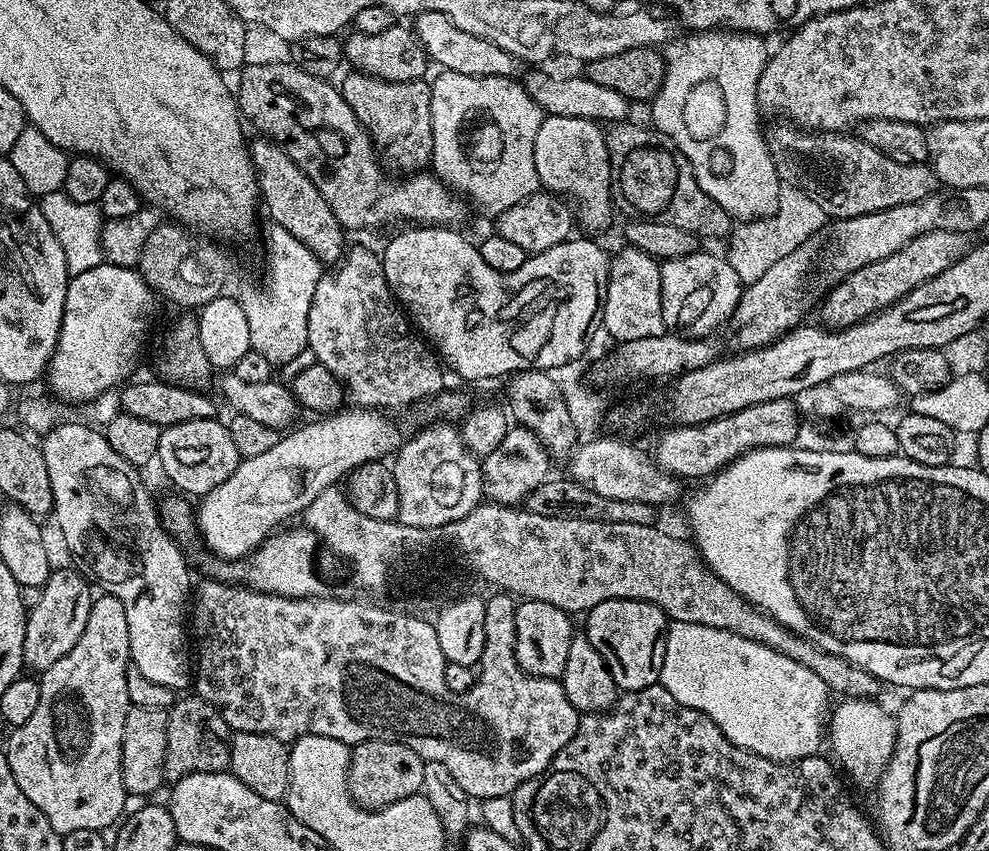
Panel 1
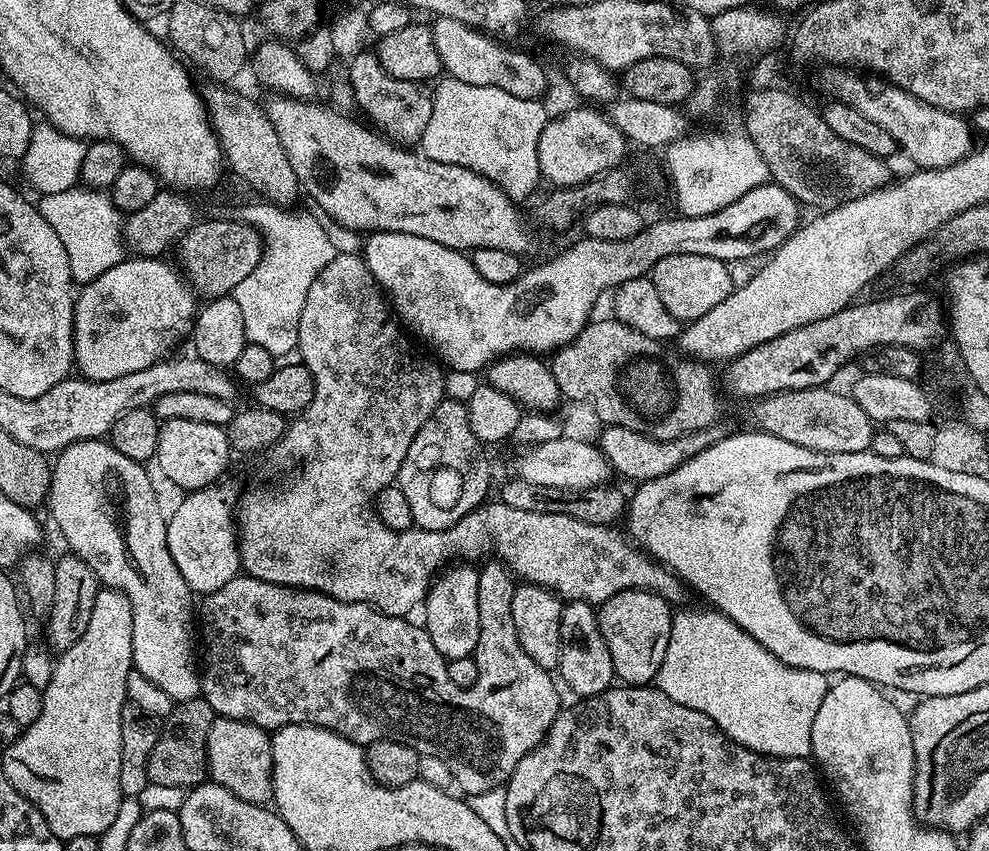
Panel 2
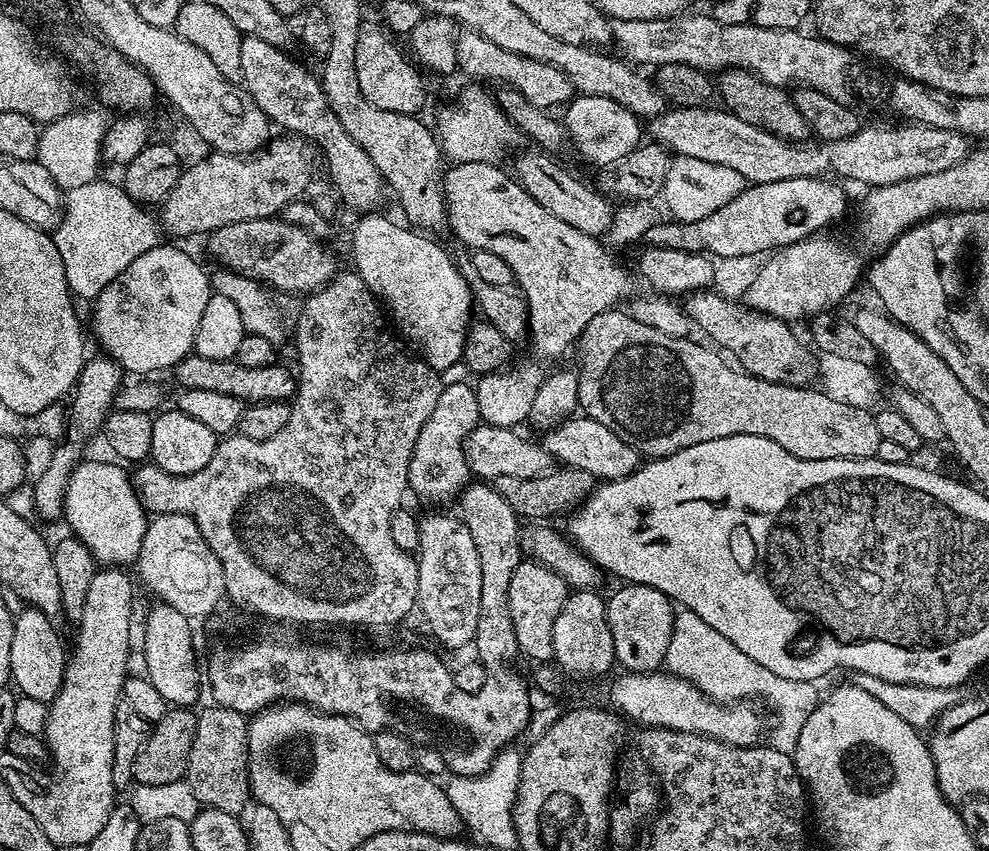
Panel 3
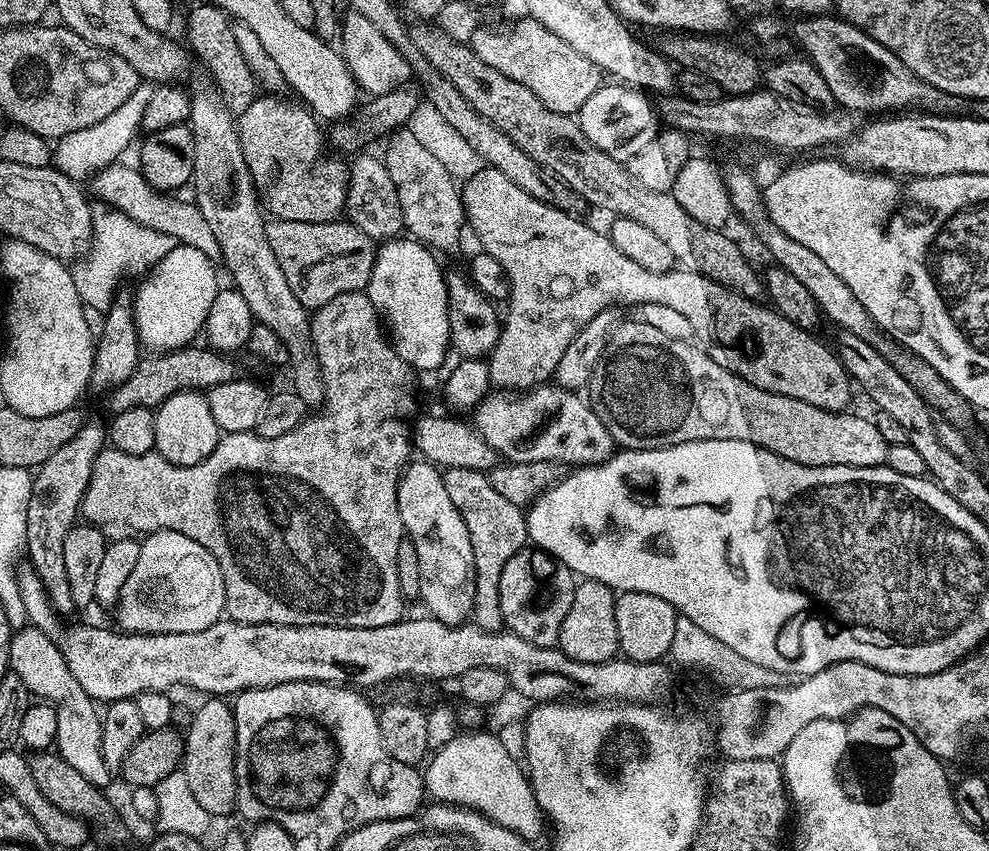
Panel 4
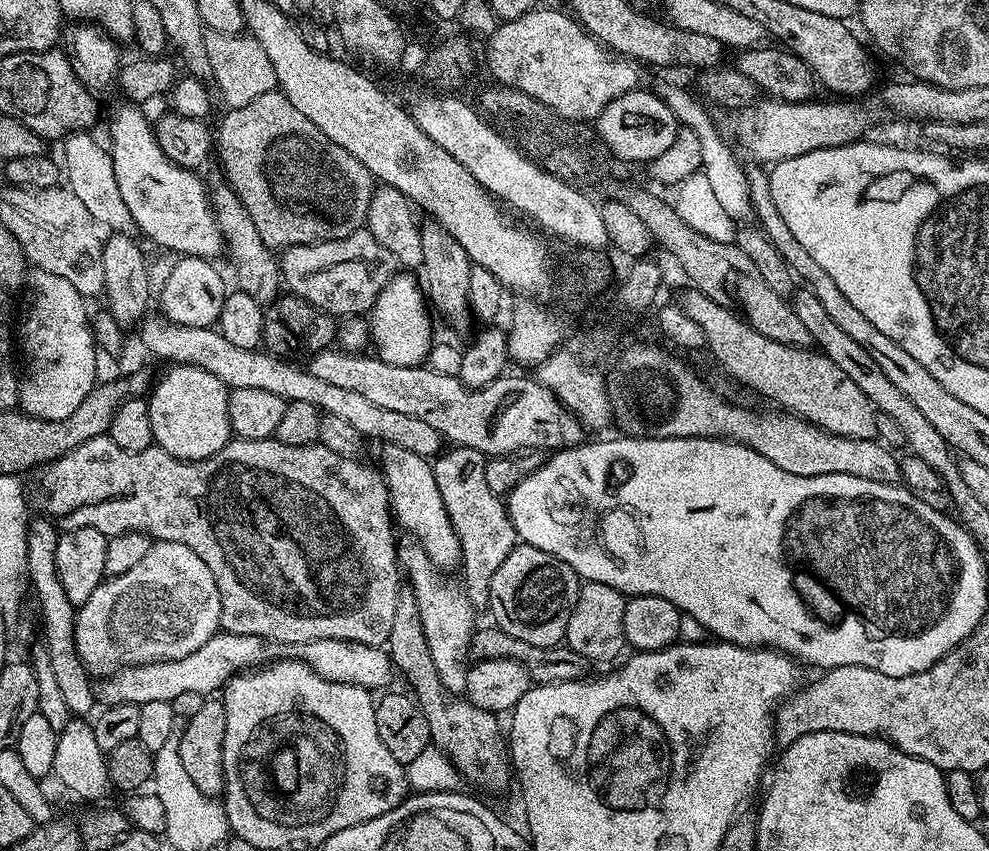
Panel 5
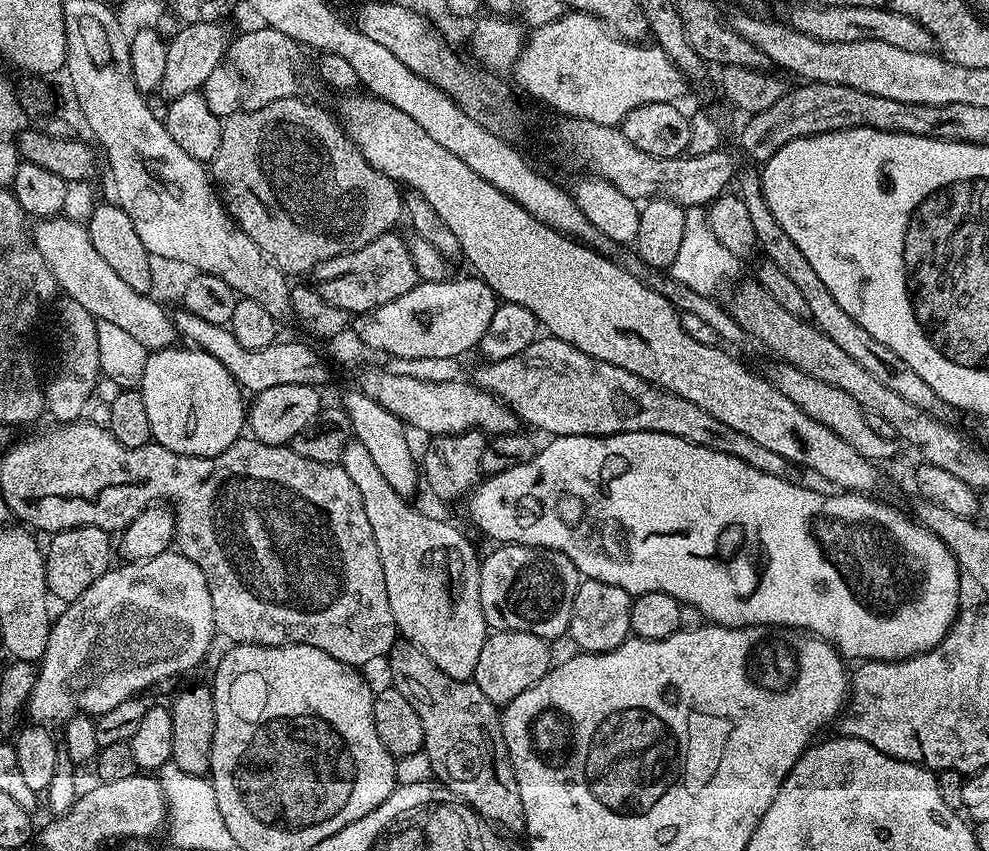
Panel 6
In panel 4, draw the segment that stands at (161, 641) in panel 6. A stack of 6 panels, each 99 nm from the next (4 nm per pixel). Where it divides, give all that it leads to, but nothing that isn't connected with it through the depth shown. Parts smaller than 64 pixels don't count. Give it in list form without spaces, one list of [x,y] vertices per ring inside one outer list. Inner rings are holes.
[[[178,530],[147,533],[140,540],[138,562],[130,573],[130,578],[126,578],[126,586],[122,586],[122,594],[116,610],[116,616],[120,619],[118,628],[124,634],[153,636],[154,634],[190,634],[198,630],[206,630],[225,615],[224,583],[218,558],[214,558],[214,554],[206,550],[206,546],[198,546],[194,538],[186,538],[186,534]]]

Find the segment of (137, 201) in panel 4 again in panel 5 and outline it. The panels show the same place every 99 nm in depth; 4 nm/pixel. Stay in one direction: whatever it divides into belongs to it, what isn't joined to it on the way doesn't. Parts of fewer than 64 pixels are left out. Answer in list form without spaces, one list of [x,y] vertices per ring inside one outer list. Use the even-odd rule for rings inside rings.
[[[89,131],[72,132],[63,139],[64,174],[68,187],[76,198],[81,199],[82,206],[89,211],[97,224],[110,227],[111,231],[121,235],[131,235],[135,231],[135,222],[130,210],[124,203],[116,182],[111,153],[103,148],[90,136]]]

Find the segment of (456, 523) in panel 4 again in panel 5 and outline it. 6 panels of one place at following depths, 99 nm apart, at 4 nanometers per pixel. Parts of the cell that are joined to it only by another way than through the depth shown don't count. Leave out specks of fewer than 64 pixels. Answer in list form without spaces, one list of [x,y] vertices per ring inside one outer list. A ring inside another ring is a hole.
[[[384,444],[381,447],[380,464],[384,485],[388,488],[388,503],[395,523],[409,532],[411,539],[429,556],[433,566],[441,570],[455,569],[460,559],[458,534],[446,514],[442,494],[438,494],[438,482],[434,482],[434,470],[425,457],[410,454],[402,446]]]

